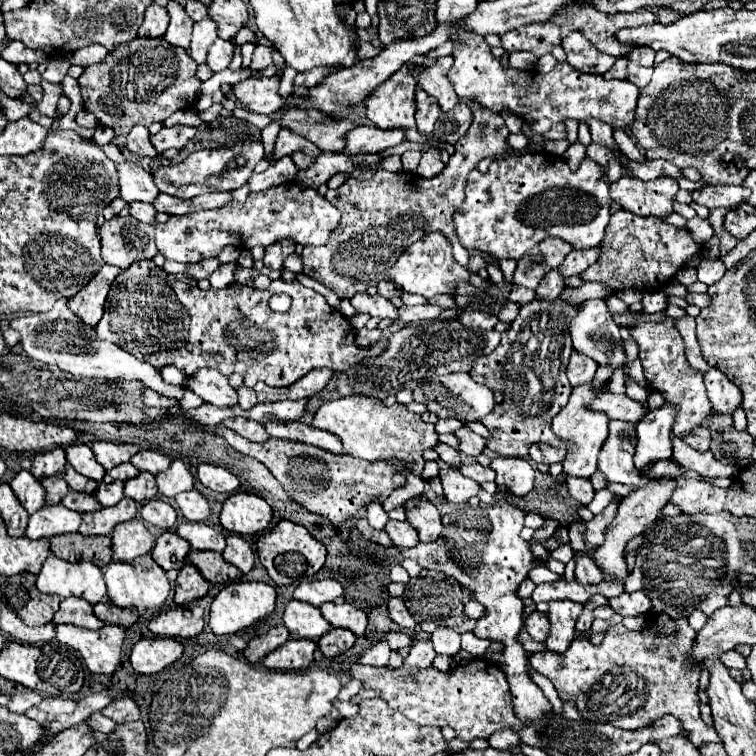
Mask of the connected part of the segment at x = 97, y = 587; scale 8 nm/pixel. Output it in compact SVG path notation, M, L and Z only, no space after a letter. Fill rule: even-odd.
M54 554L42 564L40 574L36 576L36 586L44 594L58 594L60 598L78 596L90 604L98 604L106 596L104 576L98 566L88 560L60 560Z

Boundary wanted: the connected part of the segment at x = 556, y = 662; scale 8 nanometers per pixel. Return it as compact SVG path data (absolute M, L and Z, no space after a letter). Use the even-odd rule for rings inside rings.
M658 614L652 616L648 626L638 632L626 630L624 624L614 624L604 632L604 640L600 644L590 642L592 632L588 634L578 634L570 648L564 654L554 654L554 652L538 652L532 654L530 664L534 666L536 672L544 674L546 678L552 680L556 686L558 694L562 700L576 700L578 710L582 718L592 720L592 722L608 722L614 724L616 728L640 728L646 726L648 722L672 714L676 716L684 730L690 732L690 742L694 746L700 746L704 742L720 742L716 730L712 726L706 726L700 720L700 698L698 698L698 678L702 672L702 666L688 664L688 654L692 652L692 646L696 646L696 630L688 624L686 618L672 620L668 614Z

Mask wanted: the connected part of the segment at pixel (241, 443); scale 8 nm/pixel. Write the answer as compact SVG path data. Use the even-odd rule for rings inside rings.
M222 430L222 436L234 450L260 460L282 484L284 492L292 502L296 502L298 506L306 508L312 514L322 516L334 528L340 528L342 522L364 514L366 506L374 498L384 502L398 488L394 484L396 464L392 460L366 462L350 454L332 454L328 450L320 450L318 446L308 446L302 442L286 442L280 438L268 438L268 442L256 444L238 436L232 430Z

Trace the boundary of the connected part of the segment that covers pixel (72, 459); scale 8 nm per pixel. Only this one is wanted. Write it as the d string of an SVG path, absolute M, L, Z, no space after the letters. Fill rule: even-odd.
M72 444L72 446L68 446L66 448L66 458L68 458L68 464L76 472L84 474L86 478L92 478L92 480L100 482L104 478L104 474L106 474L106 470L96 462L90 446L86 446L86 444Z

